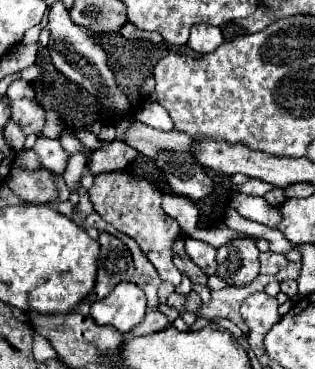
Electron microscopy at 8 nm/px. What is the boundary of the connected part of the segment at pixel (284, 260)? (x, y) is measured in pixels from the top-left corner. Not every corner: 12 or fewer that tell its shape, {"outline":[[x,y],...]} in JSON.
{"outline":[[282,253],[260,255],[260,273],[276,275],[288,263]]}

